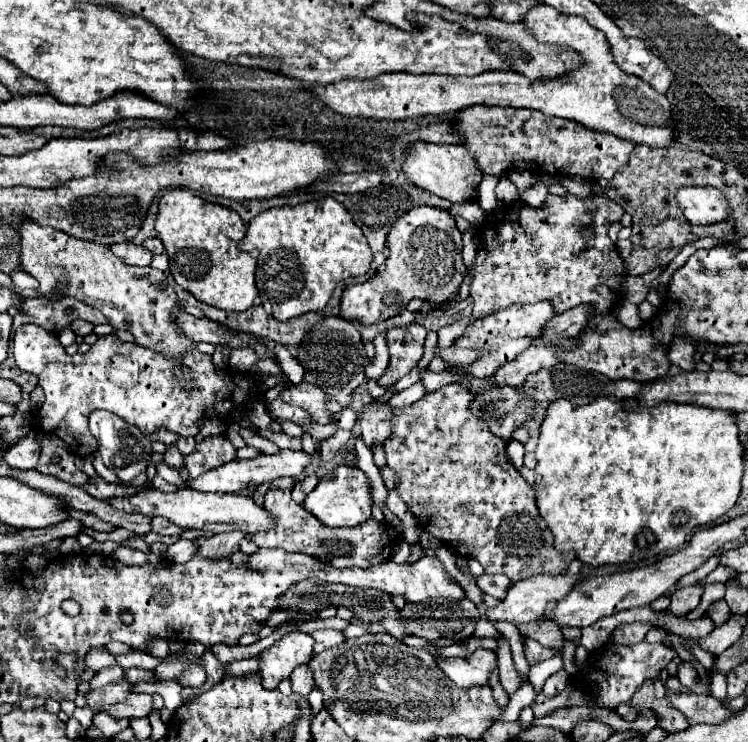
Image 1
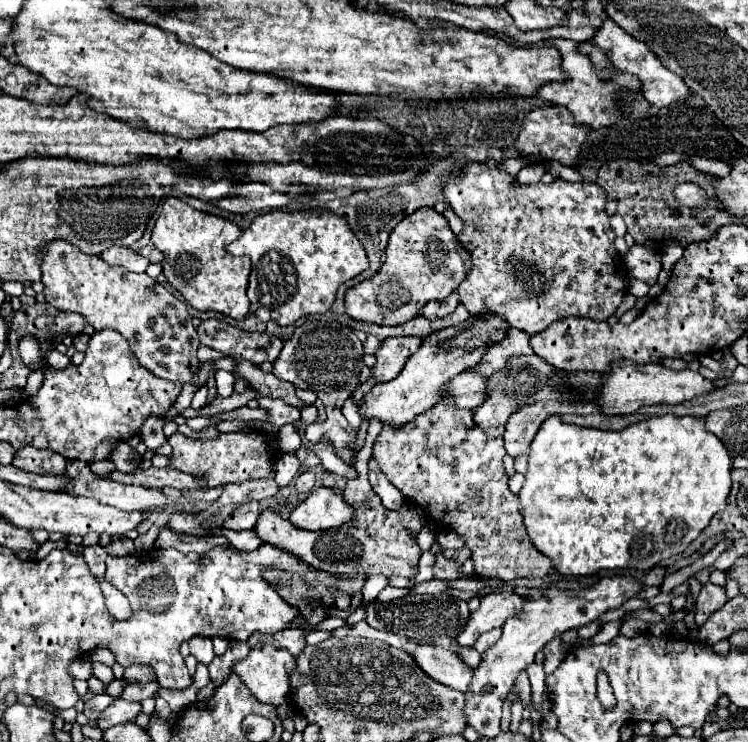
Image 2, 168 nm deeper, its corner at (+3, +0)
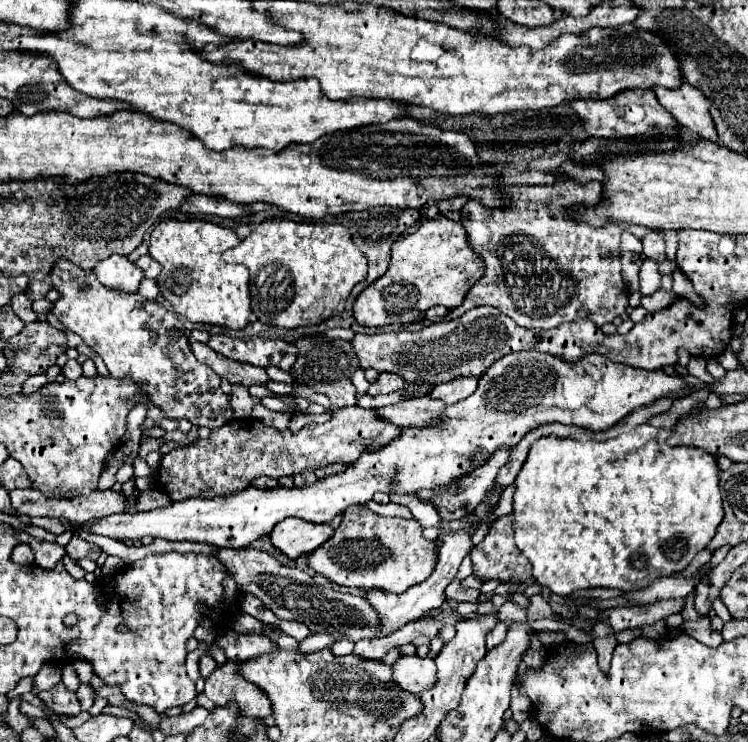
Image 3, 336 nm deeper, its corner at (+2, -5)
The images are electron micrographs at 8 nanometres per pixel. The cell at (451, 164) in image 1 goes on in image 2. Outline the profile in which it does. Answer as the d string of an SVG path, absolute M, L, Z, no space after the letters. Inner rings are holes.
M467 162L463 166L455 164L451 168L451 172L439 176L439 182L441 182L441 192L445 196L445 202L455 210L457 216L461 216L465 220L465 230L463 230L463 234L459 234L459 242L471 254L473 266L471 266L471 272L467 274L465 282L461 282L461 286L459 286L459 302L469 310L469 314L475 316L479 312L493 312L497 316L503 316L511 326L521 328L525 332L533 332L533 334L545 330L553 320L561 320L561 318L567 318L567 316L575 316L575 318L587 316L591 320L603 322L611 314L615 314L615 310L619 308L623 296L627 292L627 268L625 268L619 252L613 246L615 234L609 226L609 216L605 212L605 192L599 184L589 182L589 180L575 182L575 184L565 182L565 180L553 180L551 184L537 182L537 184L531 184L531 186L523 186L513 176L509 176L505 172L499 172L495 166L479 164L479 162Z

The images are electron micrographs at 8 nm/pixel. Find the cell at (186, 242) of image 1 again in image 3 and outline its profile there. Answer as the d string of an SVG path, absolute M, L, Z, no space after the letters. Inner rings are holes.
M192 219L192 221L160 221L156 229L150 235L150 257L162 265L160 275L156 277L156 285L166 301L174 307L174 311L182 317L186 317L192 323L204 323L204 325L220 325L230 329L244 329L248 325L250 317L250 289L248 289L248 269L244 265L228 265L222 261L222 253L226 249L232 249L240 243L234 229L220 227L204 219Z

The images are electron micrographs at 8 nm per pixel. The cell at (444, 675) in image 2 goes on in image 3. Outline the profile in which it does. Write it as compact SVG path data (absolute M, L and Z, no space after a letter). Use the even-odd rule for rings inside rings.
M400 657L392 665L392 683L408 693L422 693L422 689L430 689L434 685L434 661L432 657Z

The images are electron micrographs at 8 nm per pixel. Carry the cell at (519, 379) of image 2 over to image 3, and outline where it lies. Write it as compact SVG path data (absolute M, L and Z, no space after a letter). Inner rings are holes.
M518 351L510 353L502 359L498 359L478 381L478 389L460 401L458 405L450 405L444 409L444 415L440 417L440 423L432 423L426 427L402 427L400 437L388 443L386 447L370 447L364 449L362 455L346 467L346 471L336 475L326 475L318 479L314 485L302 485L302 487L274 487L274 489L256 489L246 487L238 493L224 495L224 497L190 497L184 501L176 501L168 507L160 507L148 513L116 513L86 525L80 525L78 529L108 535L112 539L142 539L146 535L150 537L162 537L170 541L204 541L218 547L248 547L252 541L260 539L262 535L268 535L274 525L286 517L298 517L312 523L330 523L336 515L342 515L352 505L366 505L376 491L384 493L400 493L400 495L414 495L422 489L436 489L442 485L448 485L464 475L468 475L472 469L484 465L494 451L506 447L514 447L528 431L532 431L538 425L544 423L564 423L564 425L576 425L590 431L604 431L616 425L620 419L624 419L634 409L648 405L660 397L666 397L670 393L680 391L686 387L686 383L678 375L666 375L662 369L658 371L644 371L644 369L632 369L622 363L614 363L608 357L602 355L586 355L578 359L576 363L568 363L560 357L554 357L550 353L542 351Z

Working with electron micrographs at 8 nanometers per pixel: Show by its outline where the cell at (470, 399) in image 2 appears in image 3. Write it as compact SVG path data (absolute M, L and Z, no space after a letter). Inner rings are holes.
M424 395L410 401L378 407L376 415L384 421L394 423L396 427L402 427L402 425L428 425L430 421L440 421L442 411L444 411L442 401L434 401L428 395Z

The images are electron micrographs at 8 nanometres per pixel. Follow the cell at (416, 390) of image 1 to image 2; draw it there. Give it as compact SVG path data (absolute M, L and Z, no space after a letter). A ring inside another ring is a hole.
M374 418L369 422L368 434L365 444L356 455L355 469L357 478L349 480L344 489L344 498L347 504L353 506L354 514L351 522L333 530L323 530L323 532L307 532L301 528L295 528L291 522L287 522L277 510L263 510L257 524L255 524L255 534L269 542L277 544L279 548L289 548L295 552L301 560L311 564L313 568L331 572L331 574L349 574L349 572L359 572L359 574L385 574L385 576L415 576L413 566L417 564L421 550L417 542L409 536L409 532L417 534L421 526L425 524L421 508L415 508L415 504L405 504L401 510L393 512L387 510L379 496L373 492L368 478L368 461L373 453L373 445L377 436L382 430L381 422Z

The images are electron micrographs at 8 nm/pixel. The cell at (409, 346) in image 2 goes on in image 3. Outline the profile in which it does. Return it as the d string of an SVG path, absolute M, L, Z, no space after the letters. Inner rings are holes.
M380 373L378 381L370 385L368 395L386 395L386 393L398 391L398 389L402 389L402 387L404 387L402 377L394 377L392 373Z

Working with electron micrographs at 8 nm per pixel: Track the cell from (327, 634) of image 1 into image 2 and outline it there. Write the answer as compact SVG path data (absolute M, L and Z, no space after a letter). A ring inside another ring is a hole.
M287 628L287 630L281 630L281 632L275 632L275 634L269 634L269 636L253 636L249 640L249 644L257 644L257 642L265 642L265 644L273 644L277 648L287 648L293 656L299 656L299 652L305 650L307 646L307 640L305 640L307 632L301 630L301 628Z

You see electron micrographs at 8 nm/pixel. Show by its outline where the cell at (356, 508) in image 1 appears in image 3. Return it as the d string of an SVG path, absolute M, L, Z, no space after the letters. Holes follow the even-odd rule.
M290 517L286 521L280 521L272 529L270 541L280 553L296 561L300 555L308 555L314 549L318 549L332 535L334 531L330 525L314 525L314 523L306 523L302 519Z

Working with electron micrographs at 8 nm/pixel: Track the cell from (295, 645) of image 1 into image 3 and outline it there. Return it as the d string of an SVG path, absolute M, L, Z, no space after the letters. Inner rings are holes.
M226 661L220 665L204 685L204 695L212 699L218 707L226 707L230 701L238 705L238 713L242 717L268 717L270 701L266 701L266 693L256 685L250 685L234 673L236 661Z

